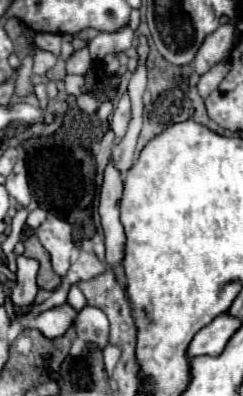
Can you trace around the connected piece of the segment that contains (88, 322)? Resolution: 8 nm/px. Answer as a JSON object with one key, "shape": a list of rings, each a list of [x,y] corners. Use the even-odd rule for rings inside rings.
{"shape":[[[86,306],[74,324],[78,338],[88,344],[96,344],[98,348],[104,348],[108,344],[108,318],[102,310],[94,306]]]}

